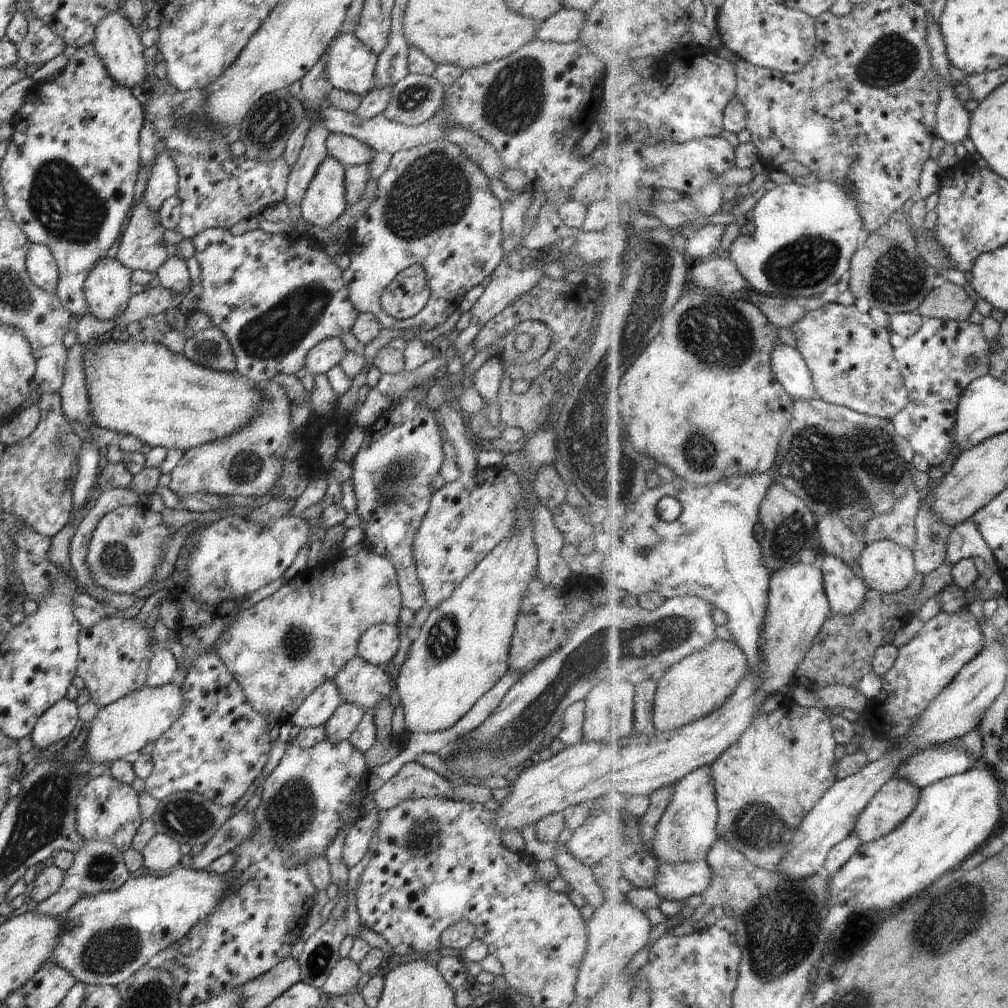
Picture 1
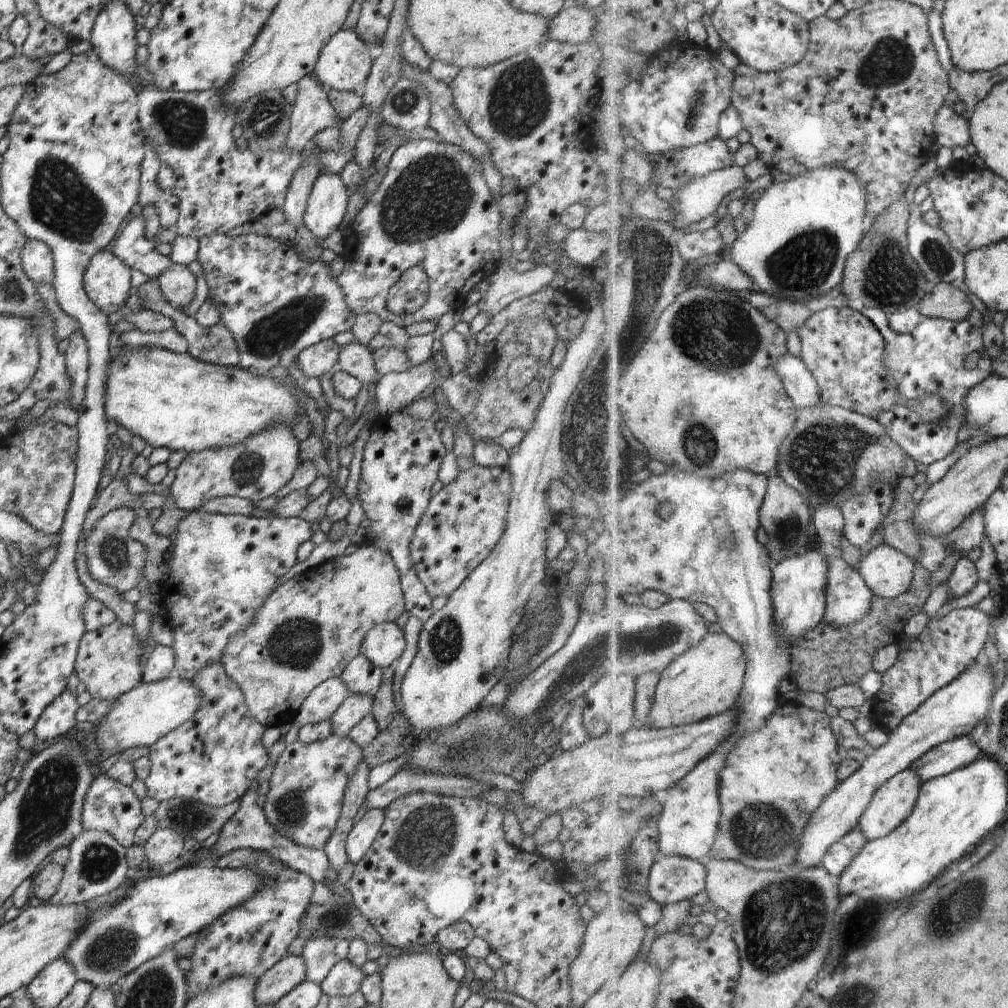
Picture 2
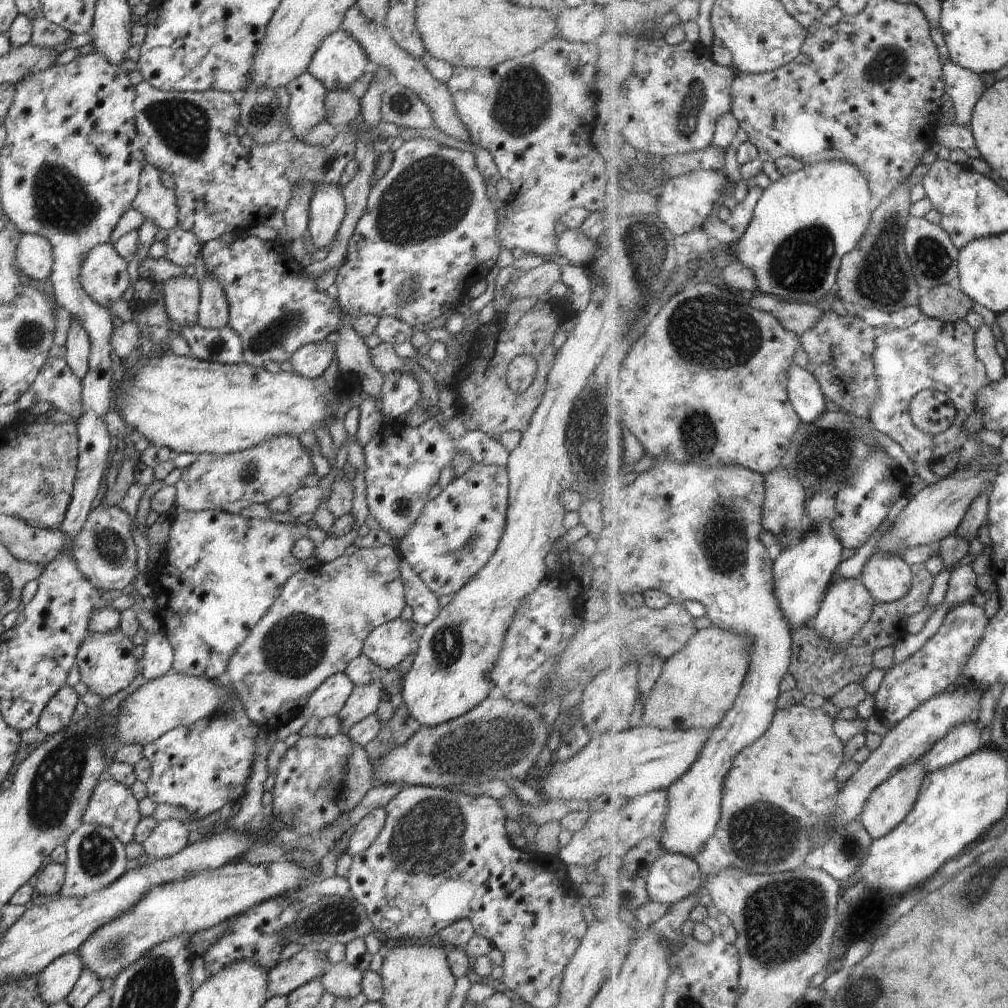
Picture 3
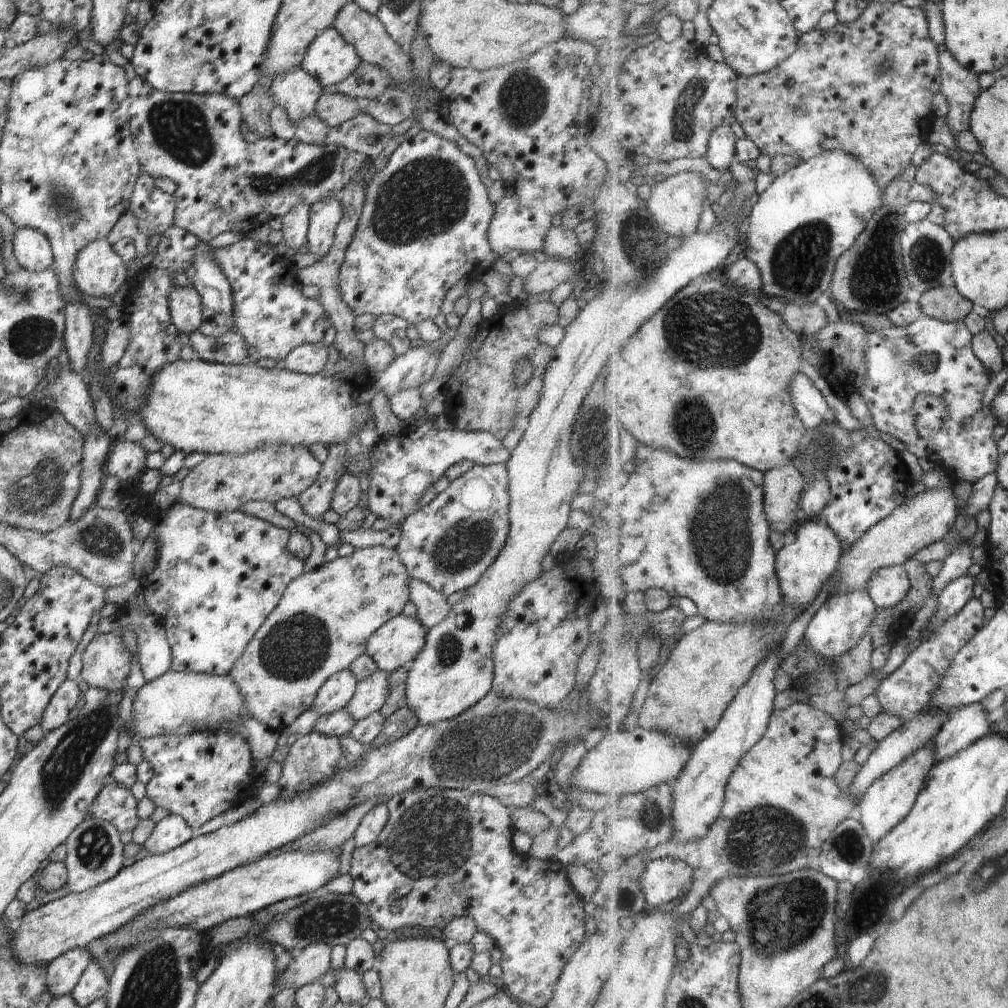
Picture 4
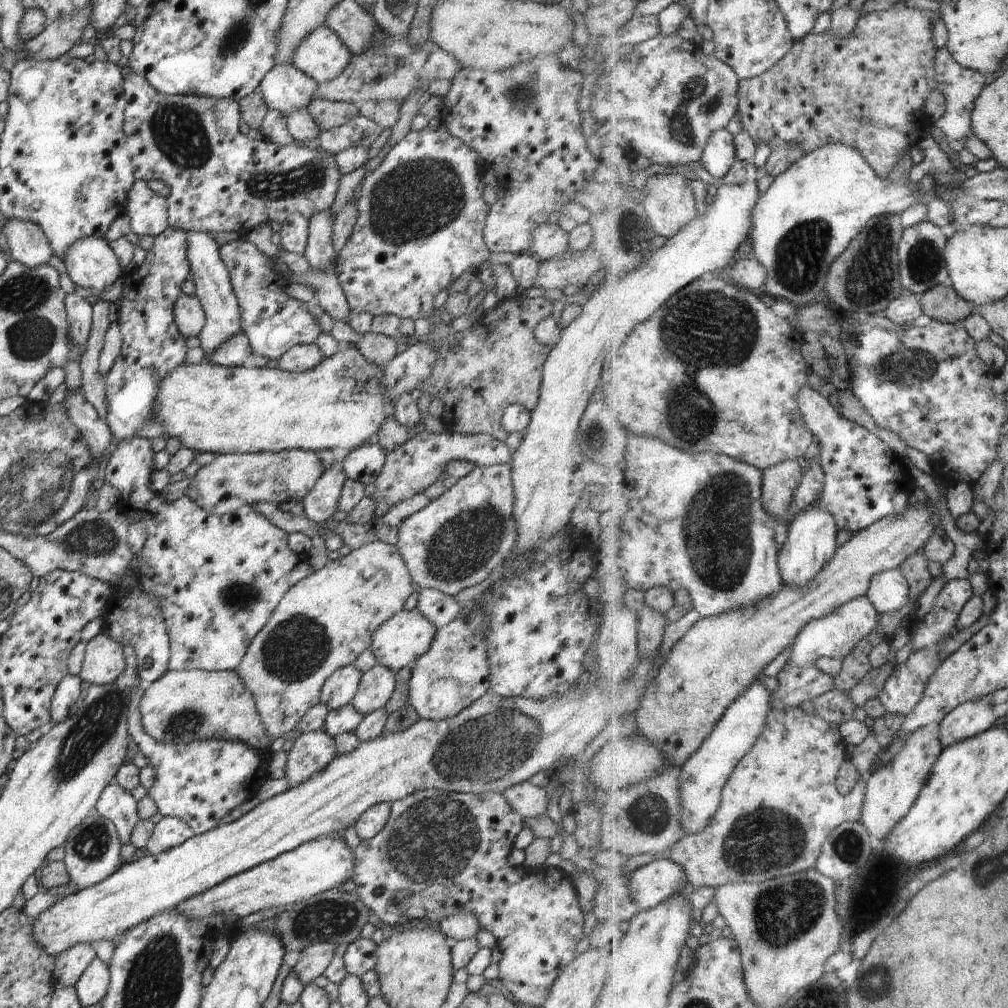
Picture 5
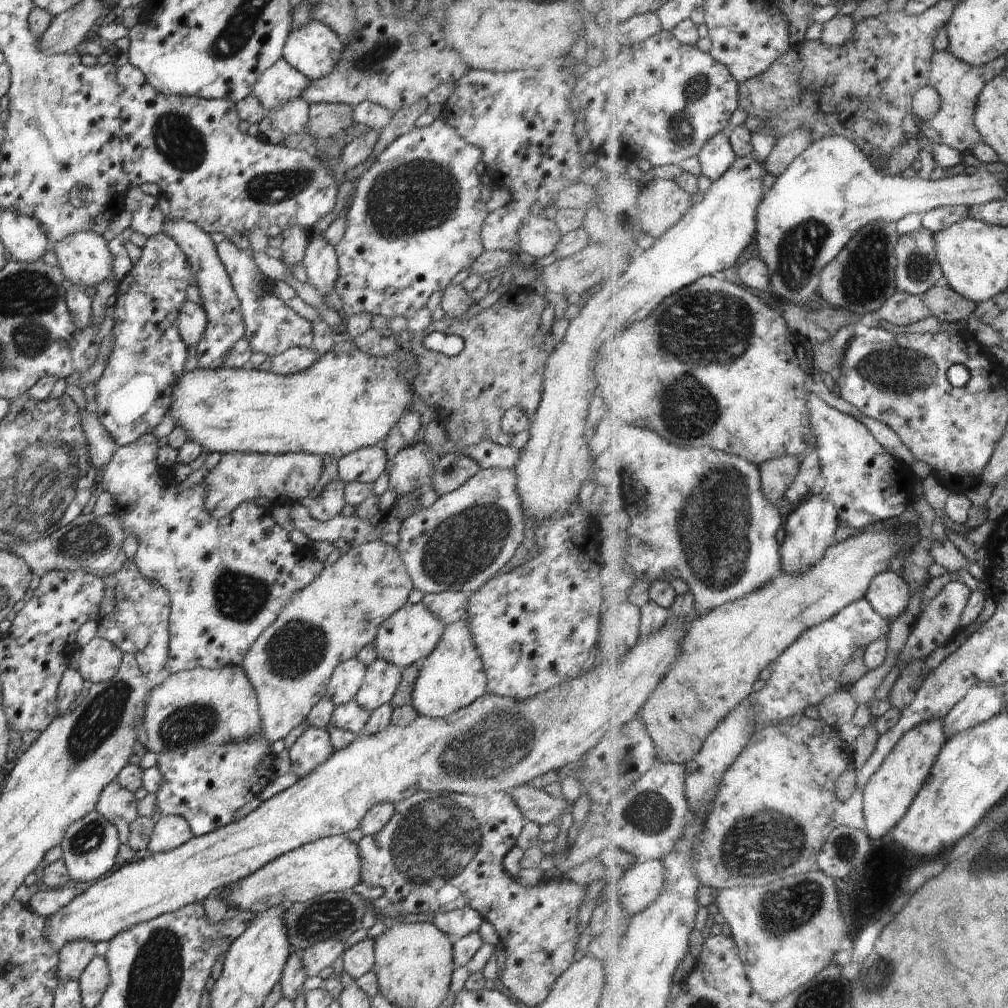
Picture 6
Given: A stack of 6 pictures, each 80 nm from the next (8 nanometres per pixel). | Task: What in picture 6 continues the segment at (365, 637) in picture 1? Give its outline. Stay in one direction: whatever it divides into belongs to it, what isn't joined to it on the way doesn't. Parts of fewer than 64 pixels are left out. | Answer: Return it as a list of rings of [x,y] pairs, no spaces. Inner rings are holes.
[[[407,603],[398,612],[394,612],[390,618],[386,618],[386,621],[382,622],[378,628],[374,640],[377,656],[381,660],[402,668],[417,662],[421,663],[438,646],[444,630],[446,630],[446,624],[434,612],[430,612],[424,604]]]

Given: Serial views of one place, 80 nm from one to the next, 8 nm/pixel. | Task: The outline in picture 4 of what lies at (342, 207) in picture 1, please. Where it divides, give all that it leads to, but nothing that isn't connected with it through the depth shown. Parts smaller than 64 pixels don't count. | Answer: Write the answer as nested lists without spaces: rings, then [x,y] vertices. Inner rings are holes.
[[[326,197],[309,206],[307,240],[310,252],[320,260],[333,245],[335,230],[343,215],[338,197]]]

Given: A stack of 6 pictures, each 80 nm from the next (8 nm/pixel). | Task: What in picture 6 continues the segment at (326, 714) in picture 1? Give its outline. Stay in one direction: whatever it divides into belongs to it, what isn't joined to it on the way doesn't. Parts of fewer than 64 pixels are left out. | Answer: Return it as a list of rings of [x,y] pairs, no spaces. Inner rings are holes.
[[[358,658],[340,662],[336,666],[334,673],[328,680],[325,694],[332,700],[335,708],[347,704],[356,697],[364,684],[366,670],[367,667]]]

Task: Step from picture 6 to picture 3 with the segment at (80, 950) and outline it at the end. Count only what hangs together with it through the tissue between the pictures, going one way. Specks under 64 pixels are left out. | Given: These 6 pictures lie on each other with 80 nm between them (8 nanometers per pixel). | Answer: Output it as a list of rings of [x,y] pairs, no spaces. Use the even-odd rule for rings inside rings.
[[[75,952],[54,959],[38,974],[39,997],[48,1006],[64,1001],[83,970],[82,961]]]

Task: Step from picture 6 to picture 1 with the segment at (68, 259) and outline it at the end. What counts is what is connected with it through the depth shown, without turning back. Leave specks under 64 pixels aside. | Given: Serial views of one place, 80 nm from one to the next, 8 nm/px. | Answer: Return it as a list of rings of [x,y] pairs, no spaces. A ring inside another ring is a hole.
[[[112,255],[97,263],[85,280],[87,309],[98,320],[116,320],[126,310],[132,296],[131,270]]]

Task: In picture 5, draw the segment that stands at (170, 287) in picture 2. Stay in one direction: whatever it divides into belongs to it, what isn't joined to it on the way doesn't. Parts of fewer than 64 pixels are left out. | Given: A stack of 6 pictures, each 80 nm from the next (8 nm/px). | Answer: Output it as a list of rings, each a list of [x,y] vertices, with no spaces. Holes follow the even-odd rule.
[[[180,293],[173,308],[175,325],[185,338],[198,336],[205,323],[205,312],[195,295]]]

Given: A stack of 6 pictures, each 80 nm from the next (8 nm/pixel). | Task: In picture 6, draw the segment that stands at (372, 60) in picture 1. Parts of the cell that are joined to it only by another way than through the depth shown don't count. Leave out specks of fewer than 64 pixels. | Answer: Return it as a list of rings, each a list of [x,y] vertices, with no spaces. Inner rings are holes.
[[[313,19],[291,30],[283,58],[304,77],[315,80],[334,70],[344,46],[328,26]]]

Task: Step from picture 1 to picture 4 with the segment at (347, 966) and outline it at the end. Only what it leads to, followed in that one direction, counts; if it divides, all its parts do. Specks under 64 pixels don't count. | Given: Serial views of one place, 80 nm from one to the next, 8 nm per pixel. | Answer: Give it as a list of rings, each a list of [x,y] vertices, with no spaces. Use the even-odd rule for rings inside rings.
[[[346,966],[340,970],[328,971],[319,978],[319,981],[325,987],[334,988],[339,1000],[344,1004],[360,1002],[367,998],[362,975],[346,968]]]

